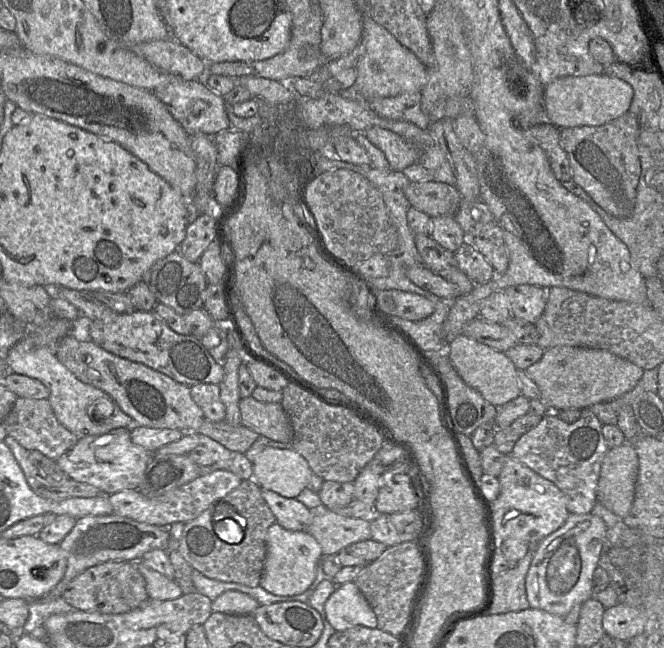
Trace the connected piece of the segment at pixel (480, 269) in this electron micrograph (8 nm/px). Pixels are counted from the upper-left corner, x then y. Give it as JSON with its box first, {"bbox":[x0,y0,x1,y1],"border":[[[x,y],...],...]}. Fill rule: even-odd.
{"bbox":[454,239,496,284],"border":[[[469,239],[454,252],[454,258],[458,269],[475,284],[486,283],[496,276],[493,266]]]}

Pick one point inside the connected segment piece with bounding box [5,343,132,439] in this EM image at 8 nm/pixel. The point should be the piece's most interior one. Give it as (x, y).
(69, 398)

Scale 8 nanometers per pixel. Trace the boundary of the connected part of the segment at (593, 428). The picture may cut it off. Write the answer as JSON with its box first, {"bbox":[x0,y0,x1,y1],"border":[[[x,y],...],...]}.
{"bbox":[511,408,609,514],"border":[[[589,408],[582,409],[580,418],[573,423],[566,423],[557,413],[548,412],[536,426],[520,436],[511,455],[554,483],[564,494],[569,513],[589,514],[597,502],[601,465],[609,449],[602,426]]]}

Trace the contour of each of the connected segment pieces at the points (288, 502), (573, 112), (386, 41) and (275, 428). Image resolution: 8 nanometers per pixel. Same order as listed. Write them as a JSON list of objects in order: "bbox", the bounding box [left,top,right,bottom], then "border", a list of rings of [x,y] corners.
[{"bbox":[261,488,313,531],"border":[[[261,488],[261,493],[275,516],[276,523],[290,531],[308,531],[313,512],[296,498],[286,498]]]},{"bbox":[544,73,632,129],"border":[[[606,73],[586,76],[568,76],[552,81],[544,88],[545,118],[559,129],[565,127],[600,126],[629,109],[632,87],[625,81]]]},{"bbox":[355,14,428,99],"border":[[[367,14],[362,19],[362,56],[357,69],[355,88],[365,99],[393,97],[420,92],[427,82],[428,68],[383,26]]]},{"bbox":[240,397,293,445],"border":[[[253,397],[240,399],[241,425],[260,436],[291,445],[293,428],[281,403],[265,403]]]}]

